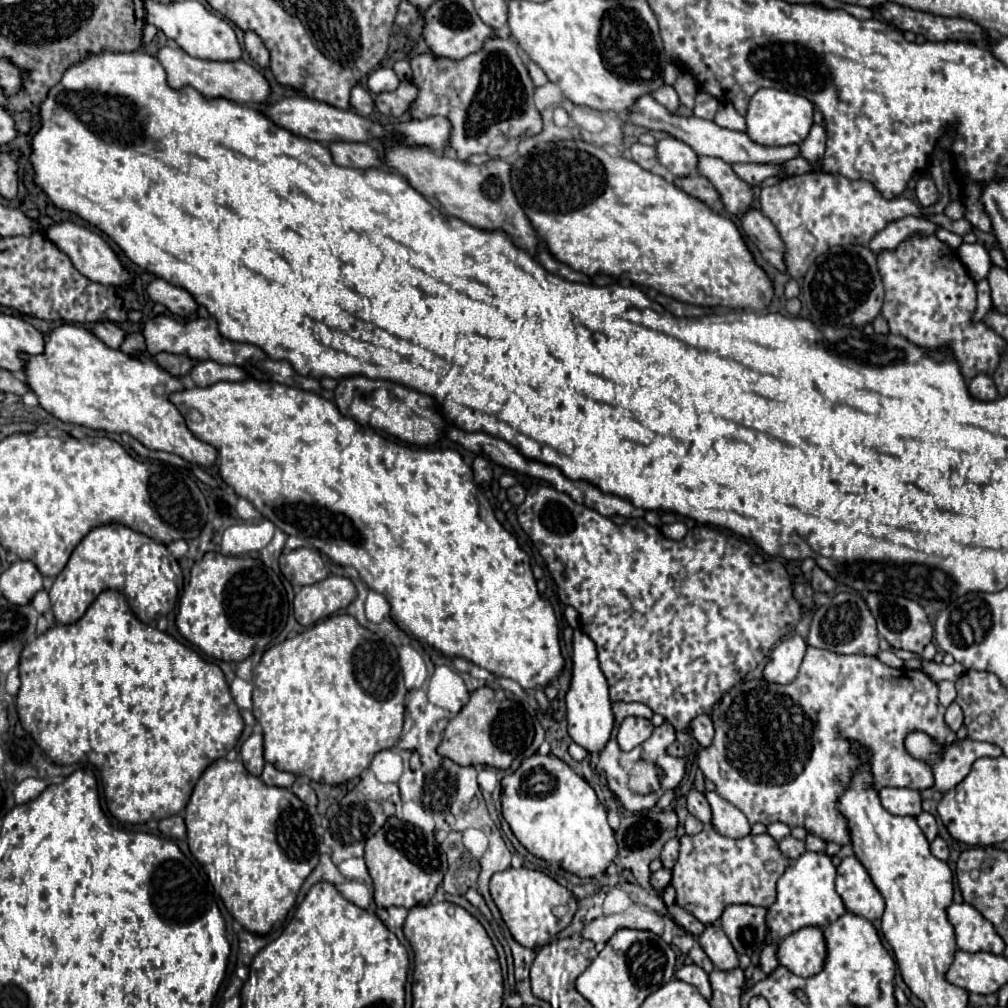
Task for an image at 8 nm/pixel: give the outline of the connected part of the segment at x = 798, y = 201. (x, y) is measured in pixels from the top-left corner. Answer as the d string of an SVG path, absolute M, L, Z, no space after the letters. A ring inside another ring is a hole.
M808 172L802 176L788 176L780 180L776 186L762 188L760 210L776 226L786 246L784 264L786 264L786 272L794 280L806 276L814 260L820 254L828 252L832 246L846 246L846 244L868 246L868 242L880 230L884 230L890 222L896 222L904 216L930 220L960 236L972 230L970 222L964 218L950 220L946 214L924 214L922 208L908 198L886 200L868 180L848 180L840 174L830 174L830 172Z

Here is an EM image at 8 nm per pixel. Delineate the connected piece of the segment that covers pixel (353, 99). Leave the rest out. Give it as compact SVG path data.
M356 86L352 90L352 96L350 96L350 104L354 108L354 112L358 112L360 116L370 116L374 112L374 98L368 90L364 90L362 86Z

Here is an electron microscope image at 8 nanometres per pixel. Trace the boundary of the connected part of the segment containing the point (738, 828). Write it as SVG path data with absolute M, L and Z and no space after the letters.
M706 792L706 800L712 810L712 826L720 836L742 838L750 834L750 824L736 806L720 798L716 792Z

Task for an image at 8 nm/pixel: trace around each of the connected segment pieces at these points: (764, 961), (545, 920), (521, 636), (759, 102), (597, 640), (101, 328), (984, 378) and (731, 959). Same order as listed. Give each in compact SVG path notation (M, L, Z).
M804 852L780 876L776 902L768 908L768 946L760 954L760 968L764 974L772 974L776 970L776 946L784 936L804 926L826 926L846 912L842 898L834 890L834 880L836 866L826 852Z
M508 868L504 872L494 874L490 880L490 894L510 934L524 948L534 948L554 938L558 932L562 932L570 924L578 908L576 898L568 888L560 886L550 876L538 870L528 870L528 868L518 868L518 870Z
M244 380L244 382L216 382L212 386L200 388L186 388L178 390L168 396L168 400L180 410L180 414L186 420L188 430L202 442L210 444L218 452L218 468L222 480L234 488L234 492L240 498L246 498L266 520L270 520L276 528L286 532L288 536L298 536L306 542L308 548L320 550L330 560L334 560L340 566L354 566L362 580L368 584L370 590L386 596L386 600L392 606L392 618L396 624L408 632L410 636L418 638L420 642L430 644L432 648L440 650L444 656L460 656L470 662L474 662L480 668L486 668L488 672L504 678L516 680L522 688L530 690L536 686L546 686L554 676L560 674L564 660L560 644L558 644L558 622L554 616L552 606L538 596L536 580L532 576L530 558L526 552L520 550L516 538L512 534L506 534L506 530L500 526L500 522L494 516L494 510L486 496L478 490L474 484L472 468L462 460L458 450L420 450L416 446L400 444L400 442L388 442L380 434L376 434L370 428L360 426L356 420L340 416L334 402L320 398L312 392L304 392L300 388L292 388L286 384L272 384L272 382L260 382L260 380Z
M760 88L750 100L746 124L748 124L748 136L762 146L800 144L808 138L810 128L814 124L814 106L804 96L776 88Z
M548 484L530 486L528 496L518 506L516 514L518 514L518 522L520 522L522 530L530 536L530 540L538 548L540 556L546 560L548 572L558 586L558 598L564 604L576 608L576 612L580 614L580 628L594 640L594 644L598 648L602 672L604 672L608 686L610 686L610 700L612 702L642 702L652 712L658 712L660 716L664 716L678 732L688 732L688 724L694 716L710 714L712 706L722 698L722 694L728 692L728 688L732 688L734 684L738 684L750 670L754 670L766 658L766 654L772 650L772 646L778 640L782 640L782 636L788 636L790 632L794 632L794 626L802 618L800 604L792 594L792 580L790 580L790 574L786 572L784 564L780 560L762 562L762 576L760 576L760 566L756 566L752 562L752 546L746 540L736 538L734 534L722 534L722 532L712 530L708 526L696 526L682 540L678 540L678 542L668 540L666 536L662 536L658 532L658 528L644 522L644 518L638 518L634 522L626 522L626 524L618 526L610 518L600 516L596 510L590 510L582 504L576 504L570 496L558 492L554 486L548 486Z
M96 322L94 324L94 336L100 338L108 348L120 348L122 340L124 340L124 330L118 328L112 322Z
M978 374L978 376L974 376L974 378L970 380L970 384L968 384L968 390L970 390L970 394L972 394L976 400L994 400L994 398L998 398L994 380L992 380L992 376L988 376L988 374Z
M708 924L698 942L718 970L734 970L738 966L738 954L718 924Z

